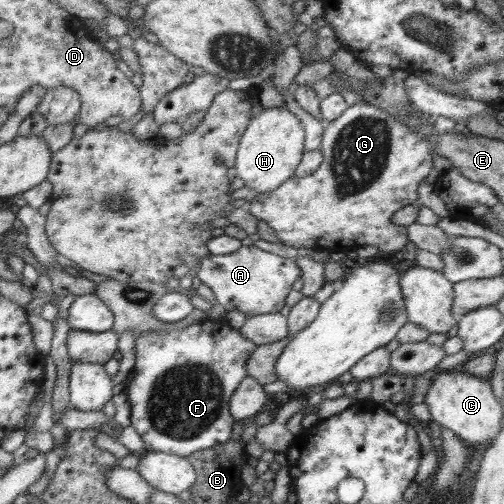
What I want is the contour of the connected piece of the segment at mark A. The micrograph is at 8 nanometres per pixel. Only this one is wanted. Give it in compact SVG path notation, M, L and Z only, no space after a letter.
M241 246L232 254L208 254L201 258L197 277L209 286L216 296L216 303L226 312L242 312L247 318L260 314L279 313L287 304L286 296L292 286L302 278L297 259L284 258L264 252L256 246Z

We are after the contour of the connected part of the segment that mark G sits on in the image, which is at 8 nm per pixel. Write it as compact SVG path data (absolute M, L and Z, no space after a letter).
M358 100L336 120L325 124L319 150L323 161L313 174L294 176L270 194L252 195L250 214L266 222L280 243L296 249L328 249L340 253L373 246L379 249L381 255L404 250L411 242L407 228L393 224L392 216L402 208L419 202L418 187L435 164L430 155L428 136L395 121L386 111Z

